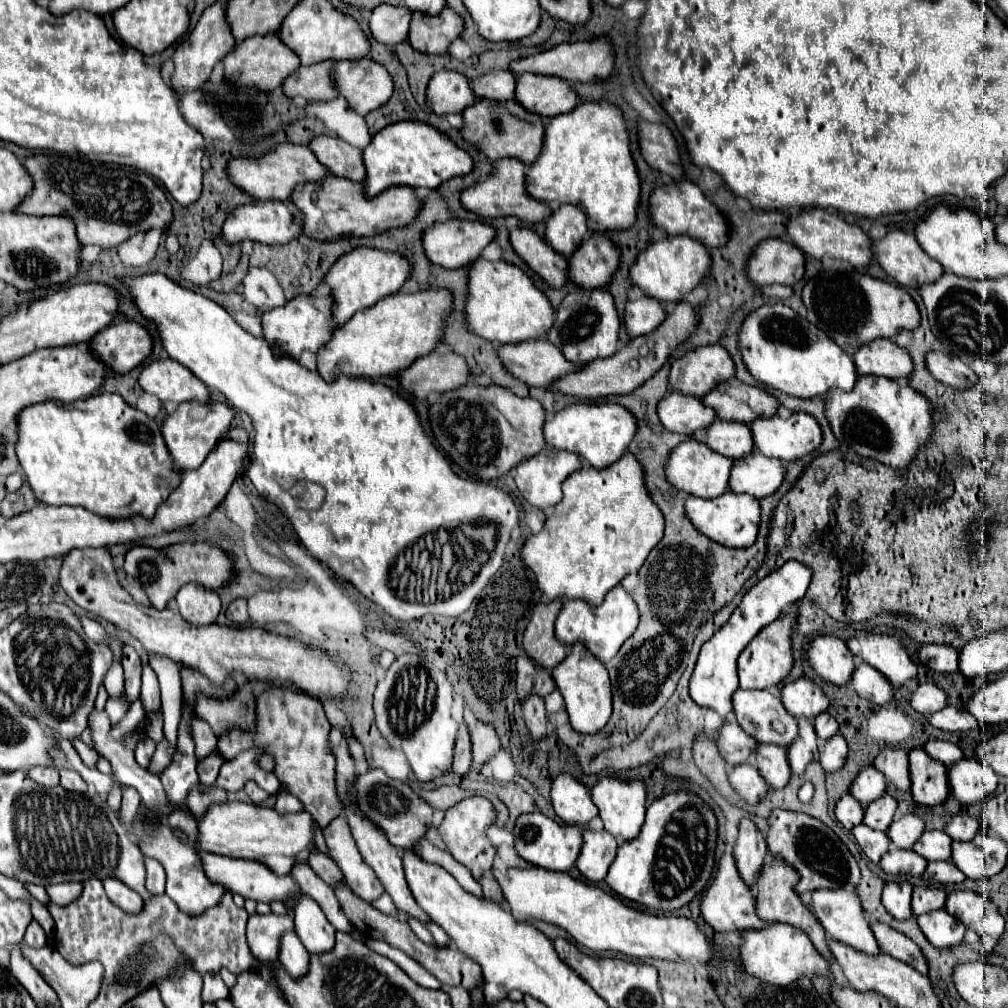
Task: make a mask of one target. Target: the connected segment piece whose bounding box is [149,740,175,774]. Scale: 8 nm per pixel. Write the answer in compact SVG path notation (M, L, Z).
M161 740L161 742L157 742L157 750L155 750L155 754L153 754L153 760L149 762L151 766L149 766L149 772L161 772L161 768L165 768L167 764L169 764L169 760L173 758L173 754L175 754L175 750L173 748L169 748L169 742L167 740Z

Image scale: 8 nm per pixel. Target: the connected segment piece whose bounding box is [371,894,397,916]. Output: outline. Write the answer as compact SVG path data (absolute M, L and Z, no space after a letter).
M383 894L383 896L377 898L375 902L371 902L371 906L377 908L379 912L383 912L383 914L391 914L391 916L397 914L397 912L395 912L395 904L393 904L393 900L391 900L387 894Z

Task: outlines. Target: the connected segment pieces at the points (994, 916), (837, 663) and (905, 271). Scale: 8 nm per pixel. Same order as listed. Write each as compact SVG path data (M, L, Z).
M951 892L947 896L945 910L961 920L965 928L975 930L979 936L997 940L1005 930L1005 920L997 906L979 892Z
M817 636L809 648L807 648L807 660L811 664L811 668L817 672L817 676L825 682L831 682L835 686L845 686L849 684L849 676L853 674L853 654L849 652L849 648L845 646L843 640L835 638L835 636Z
M893 230L883 240L877 240L873 244L873 260L903 288L929 284L943 274L941 264L925 256L915 236L903 230Z

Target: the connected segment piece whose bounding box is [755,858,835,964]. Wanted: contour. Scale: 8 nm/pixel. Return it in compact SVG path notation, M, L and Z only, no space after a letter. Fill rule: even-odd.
M775 860L765 864L761 874L759 874L759 880L757 880L757 916L761 916L761 920L767 920L767 924L775 924L775 922L781 922L781 924L791 924L799 930L803 930L809 940L813 942L815 950L829 962L833 964L835 958L833 954L829 952L827 948L827 942L825 942L825 934L821 930L821 924L815 920L815 916L809 912L807 906L803 906L803 902L799 900L799 896L795 894L795 884L797 884L797 872L793 868L789 868L789 864L783 864L783 860Z

